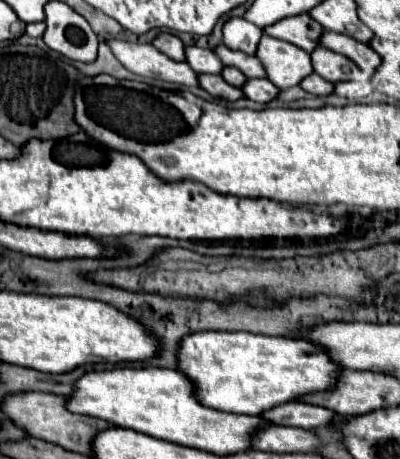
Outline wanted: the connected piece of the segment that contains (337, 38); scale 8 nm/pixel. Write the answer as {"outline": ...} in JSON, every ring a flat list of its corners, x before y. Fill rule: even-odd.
{"outline":[[324,32,320,44,334,50,334,52,338,52,338,54,344,54,354,64,358,64,358,68,362,72,366,72,370,76,380,66,380,56,368,44,362,44,362,42,354,40,354,38,342,36,338,32]]}

